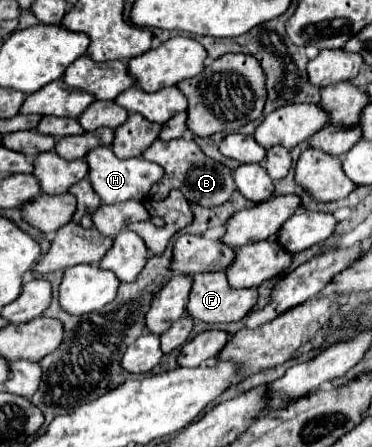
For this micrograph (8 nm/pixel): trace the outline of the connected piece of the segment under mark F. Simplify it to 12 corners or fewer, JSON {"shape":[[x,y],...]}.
{"shape":[[225,272],[195,274],[187,314],[207,324],[251,312],[257,292]]}

